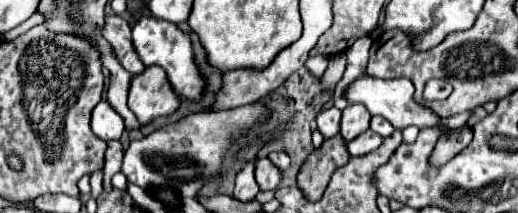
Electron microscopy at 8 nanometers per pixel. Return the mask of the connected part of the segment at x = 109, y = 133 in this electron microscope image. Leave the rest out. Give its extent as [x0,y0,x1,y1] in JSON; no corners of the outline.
[92,101,124,141]

